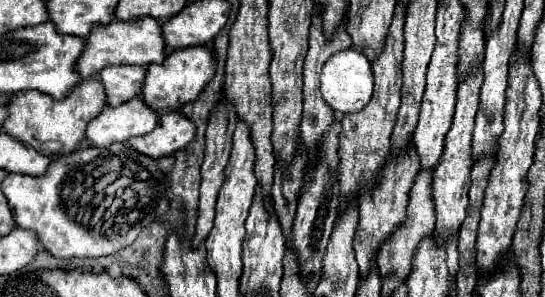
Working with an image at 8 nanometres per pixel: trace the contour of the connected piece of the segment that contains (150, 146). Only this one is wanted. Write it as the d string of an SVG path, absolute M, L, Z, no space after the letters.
M166 112L160 116L158 126L152 132L144 136L134 136L128 140L128 144L144 156L162 158L186 148L192 140L194 124L178 112Z

